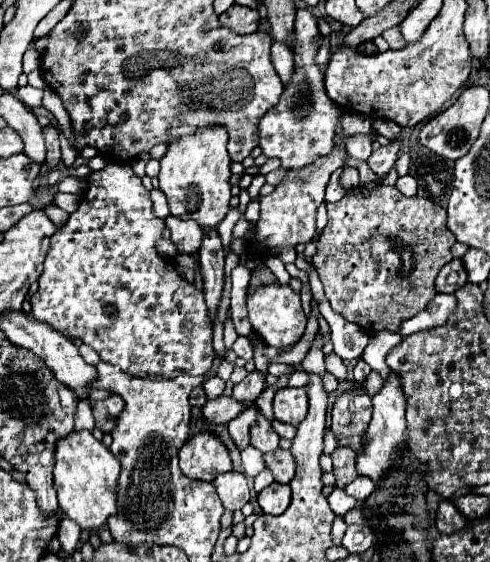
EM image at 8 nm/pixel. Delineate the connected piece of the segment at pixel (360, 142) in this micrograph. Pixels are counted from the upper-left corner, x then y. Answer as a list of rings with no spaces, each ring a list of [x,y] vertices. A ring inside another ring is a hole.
[[[352,135],[348,141],[346,141],[346,151],[354,157],[354,159],[362,159],[366,161],[372,153],[372,143],[374,139],[370,135]]]

